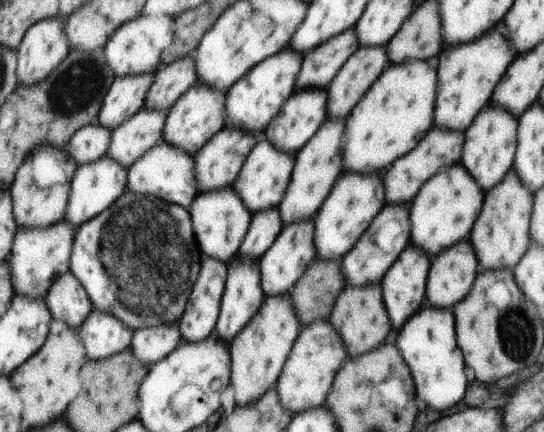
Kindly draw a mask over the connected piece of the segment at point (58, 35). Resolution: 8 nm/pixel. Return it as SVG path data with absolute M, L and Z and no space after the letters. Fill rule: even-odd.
M54 17L44 19L32 26L18 49L18 81L21 85L38 85L50 77L72 50L69 36L66 35L67 19Z

